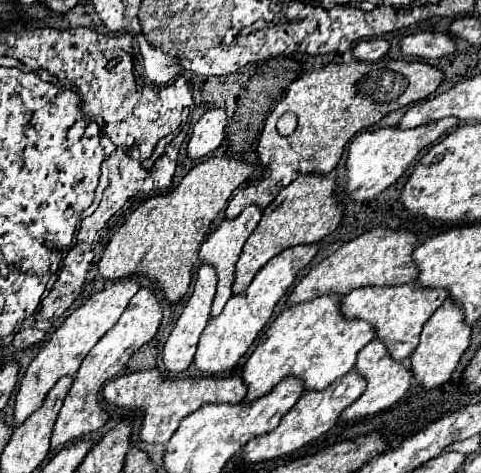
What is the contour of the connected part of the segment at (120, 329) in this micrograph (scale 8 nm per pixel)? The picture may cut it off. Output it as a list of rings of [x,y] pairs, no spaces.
[[[147,287],[139,289],[137,295],[131,299],[129,307],[123,311],[123,315],[117,321],[117,325],[111,327],[95,343],[95,347],[89,351],[89,355],[83,359],[83,363],[81,363],[81,367],[79,367],[79,371],[77,371],[77,375],[73,379],[73,385],[71,385],[71,389],[69,389],[65,401],[63,401],[59,417],[55,421],[53,435],[51,435],[51,451],[63,447],[69,441],[87,437],[89,433],[93,433],[93,431],[97,431],[99,427],[105,425],[107,413],[101,407],[101,397],[97,399],[97,391],[101,391],[103,385],[109,383],[125,367],[125,363],[131,359],[131,355],[141,345],[149,343],[155,337],[159,321],[161,321],[161,307],[159,307],[157,297]]]

